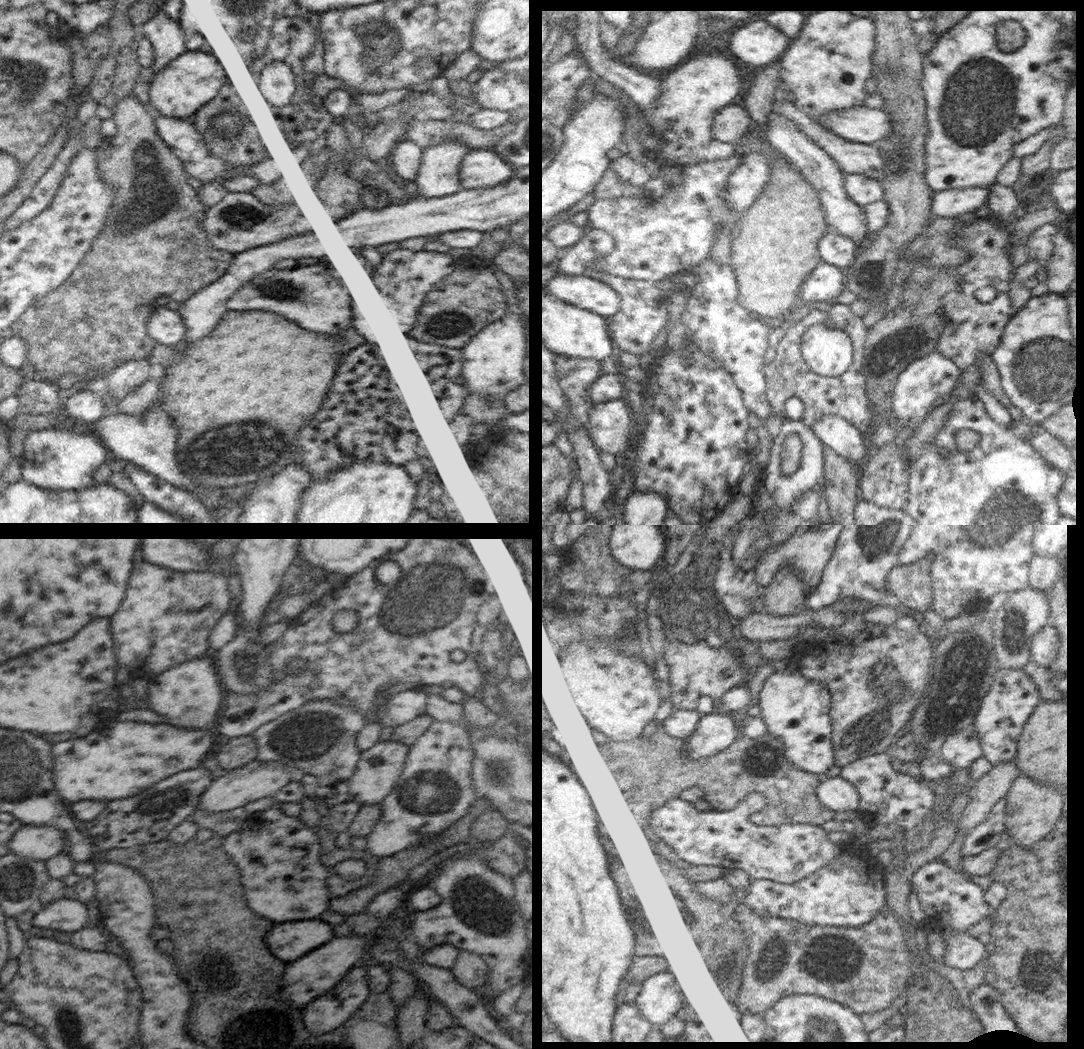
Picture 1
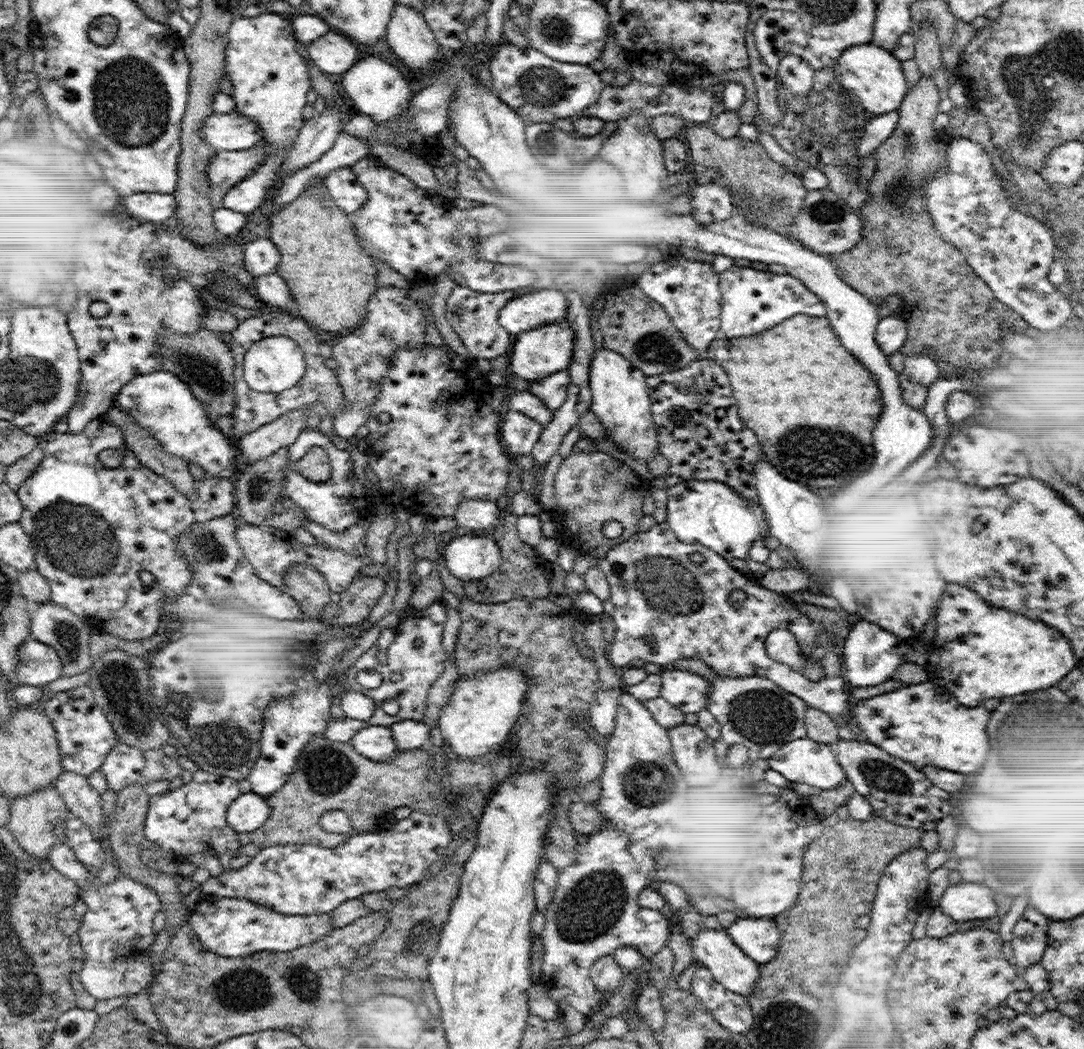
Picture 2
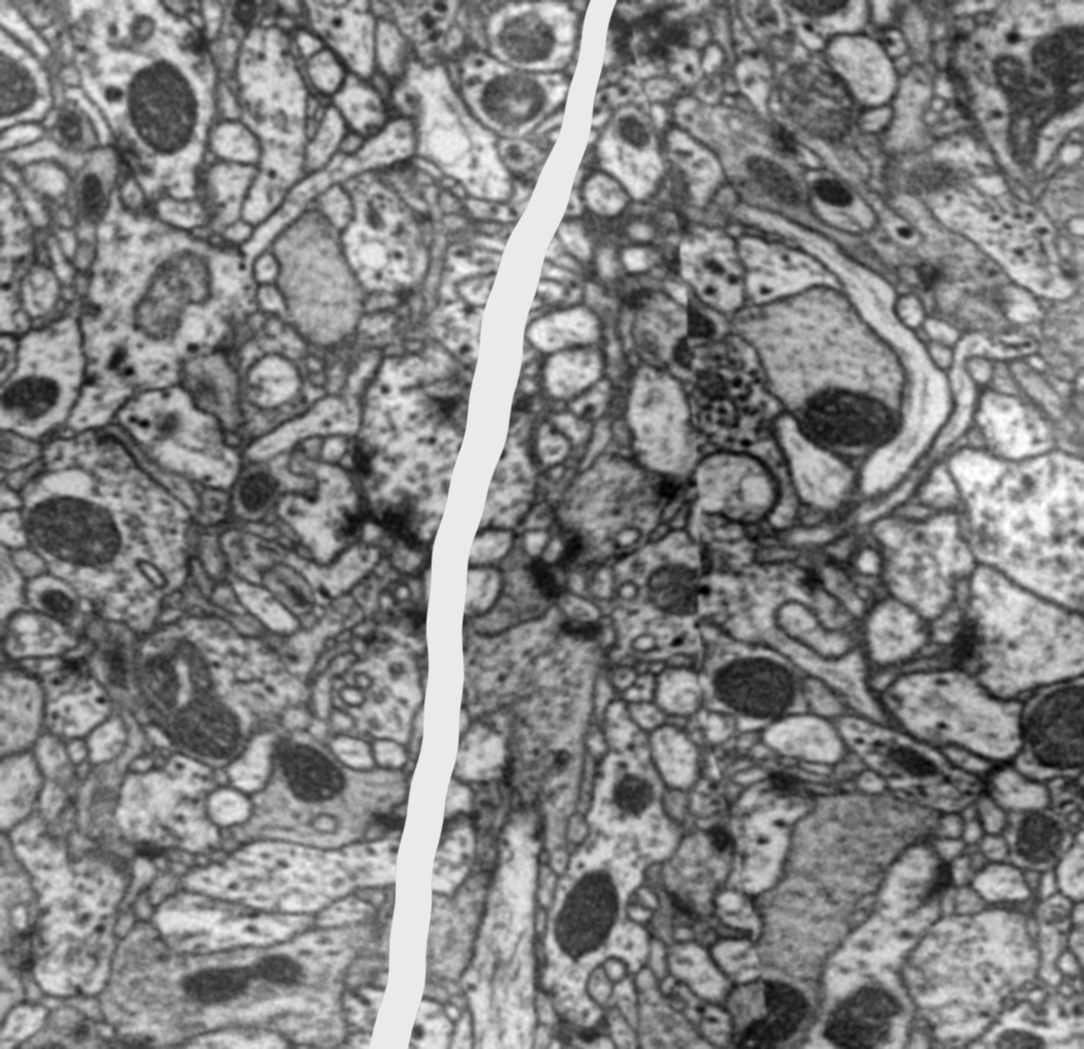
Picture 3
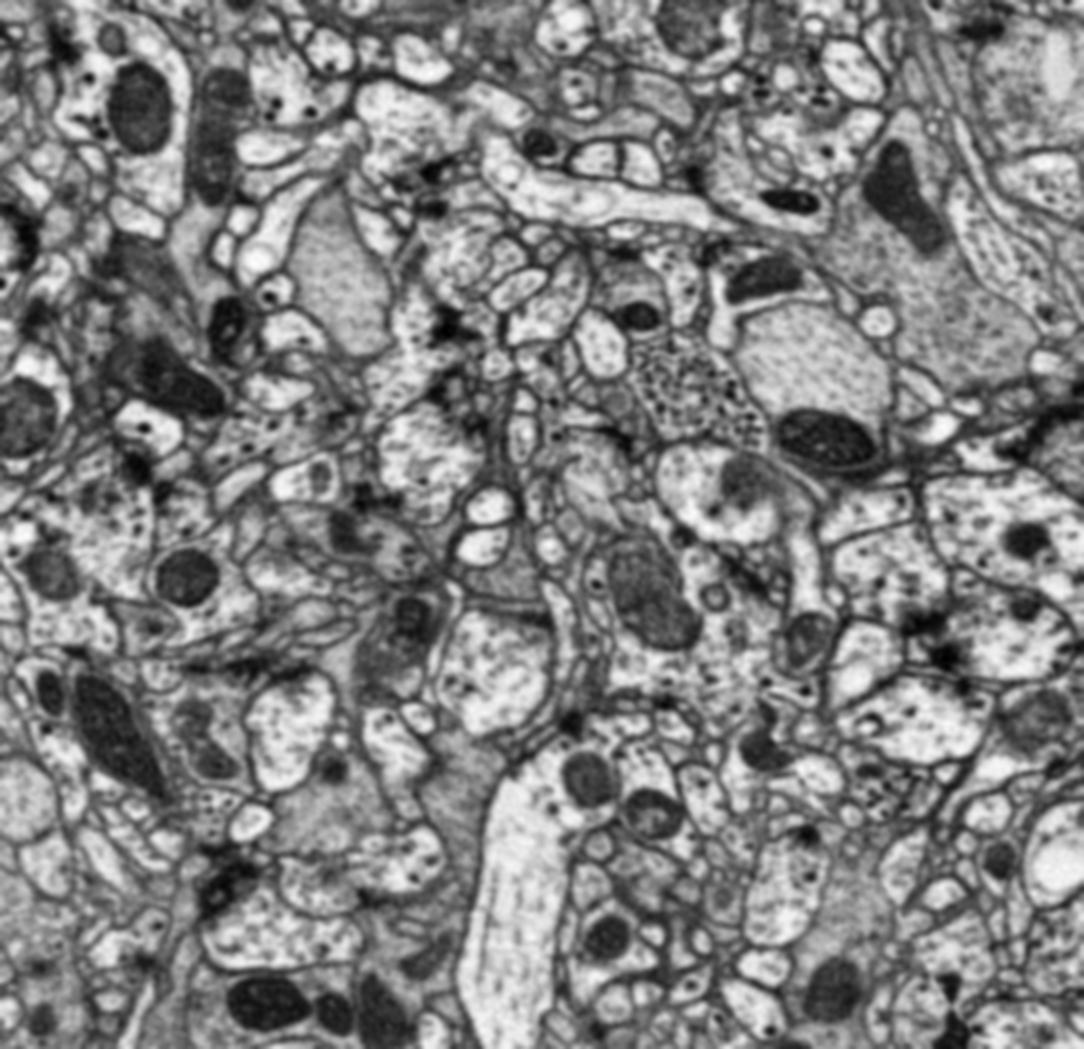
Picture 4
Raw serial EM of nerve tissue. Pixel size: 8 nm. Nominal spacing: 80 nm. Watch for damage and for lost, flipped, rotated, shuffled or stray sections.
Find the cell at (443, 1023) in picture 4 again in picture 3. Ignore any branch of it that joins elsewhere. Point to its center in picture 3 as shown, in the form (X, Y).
(425, 1024)

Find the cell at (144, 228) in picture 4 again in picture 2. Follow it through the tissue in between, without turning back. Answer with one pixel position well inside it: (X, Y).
(154, 208)

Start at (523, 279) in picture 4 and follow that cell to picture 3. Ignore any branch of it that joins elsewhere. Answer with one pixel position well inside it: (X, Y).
(578, 326)

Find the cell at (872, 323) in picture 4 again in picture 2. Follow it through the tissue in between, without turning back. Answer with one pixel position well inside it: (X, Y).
(891, 333)

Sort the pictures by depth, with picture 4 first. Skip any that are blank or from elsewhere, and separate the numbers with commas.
4, 1, 2, 3

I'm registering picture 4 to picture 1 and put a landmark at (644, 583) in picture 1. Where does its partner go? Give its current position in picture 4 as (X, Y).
(466, 585)

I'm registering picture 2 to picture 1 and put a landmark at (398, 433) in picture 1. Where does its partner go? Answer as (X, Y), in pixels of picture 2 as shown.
(680, 450)

